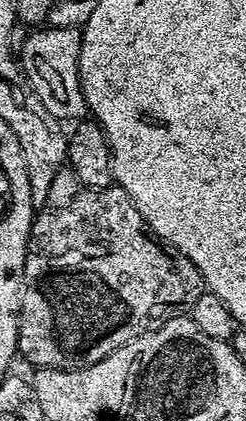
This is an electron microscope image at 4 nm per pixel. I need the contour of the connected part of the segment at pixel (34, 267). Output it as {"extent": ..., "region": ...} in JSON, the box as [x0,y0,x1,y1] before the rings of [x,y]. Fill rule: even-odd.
{"extent":[18,168,206,370],"region":[[[63,168],[56,176],[56,180],[52,180],[52,188],[48,188],[48,200],[44,200],[44,204],[37,207],[34,222],[30,225],[30,239],[26,245],[24,276],[22,277],[22,301],[18,312],[18,354],[26,357],[34,368],[40,366],[61,370],[88,368],[104,360],[104,356],[116,352],[116,348],[128,344],[150,330],[160,328],[168,320],[189,315],[196,300],[200,300],[205,290],[206,282],[200,276],[196,264],[192,264],[192,260],[188,260],[183,254],[167,248],[150,233],[150,227],[142,219],[136,204],[132,204],[128,192],[124,192],[122,186],[115,184],[103,190],[93,190],[80,184],[78,177],[70,169]]]}

